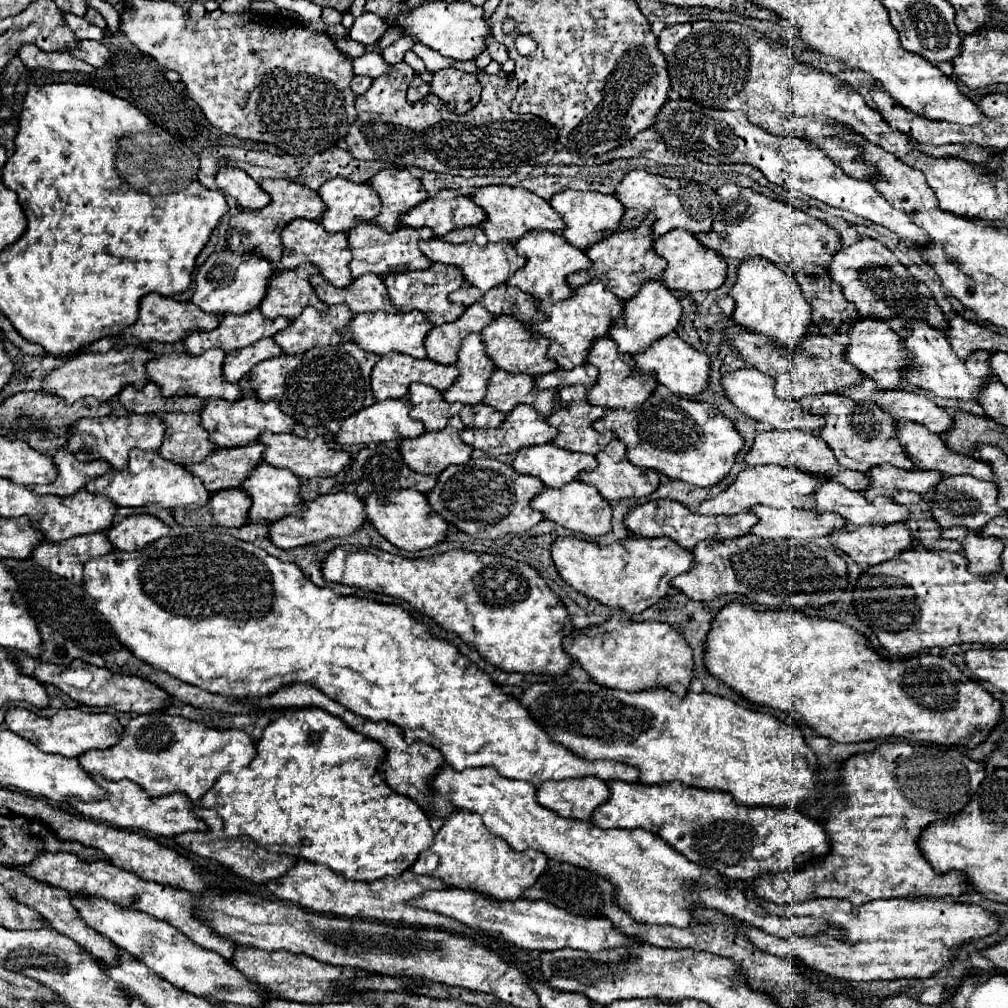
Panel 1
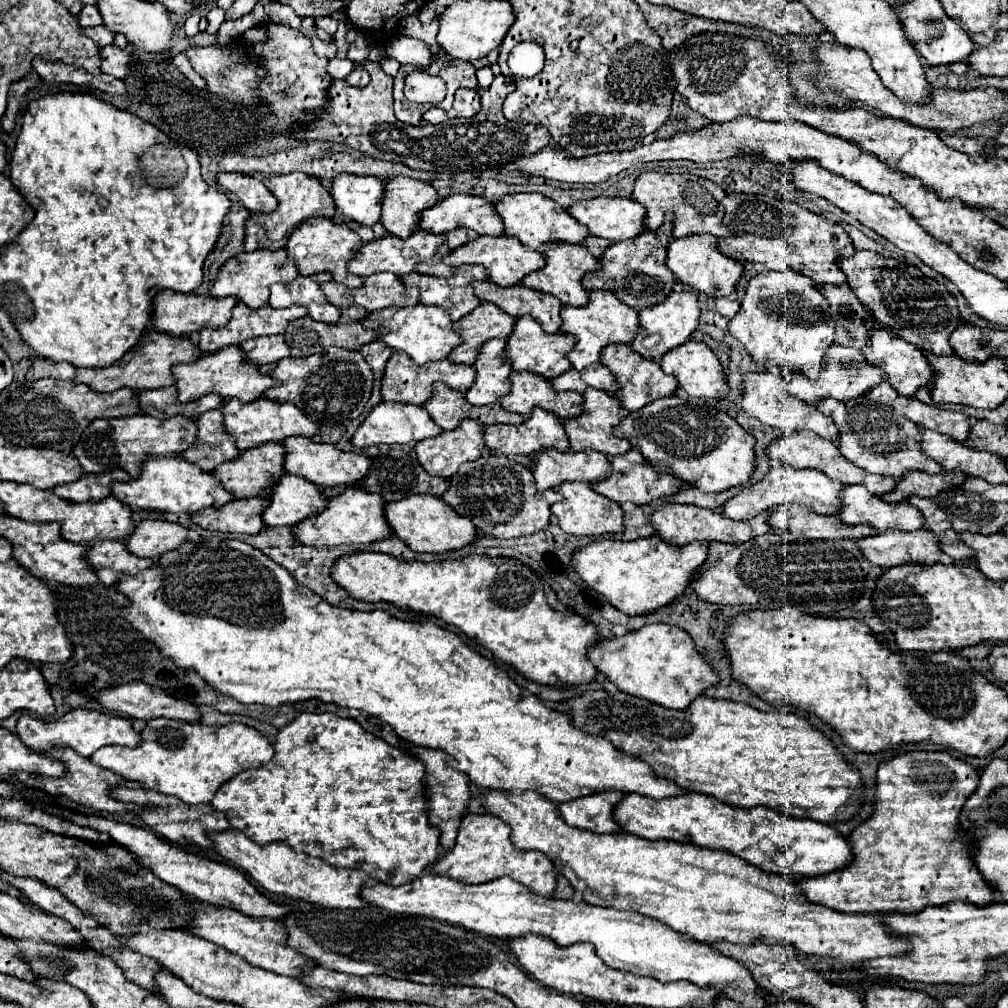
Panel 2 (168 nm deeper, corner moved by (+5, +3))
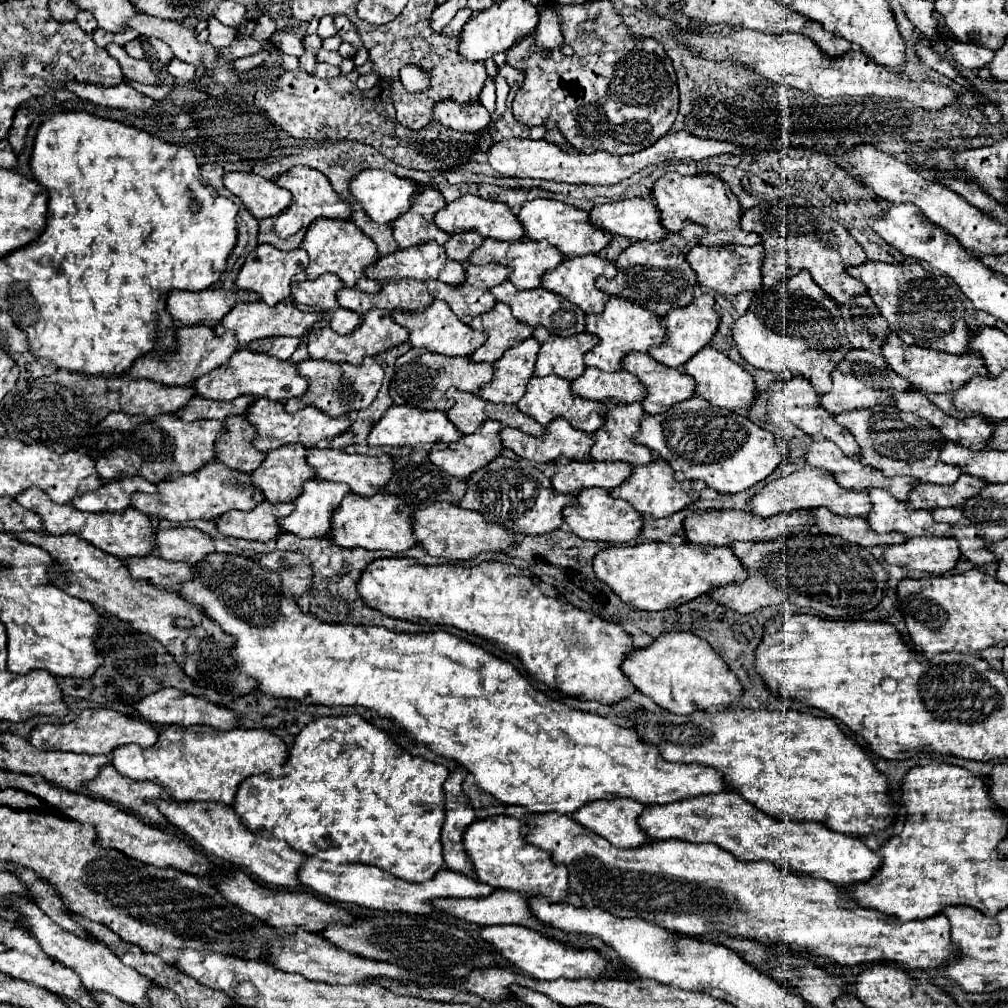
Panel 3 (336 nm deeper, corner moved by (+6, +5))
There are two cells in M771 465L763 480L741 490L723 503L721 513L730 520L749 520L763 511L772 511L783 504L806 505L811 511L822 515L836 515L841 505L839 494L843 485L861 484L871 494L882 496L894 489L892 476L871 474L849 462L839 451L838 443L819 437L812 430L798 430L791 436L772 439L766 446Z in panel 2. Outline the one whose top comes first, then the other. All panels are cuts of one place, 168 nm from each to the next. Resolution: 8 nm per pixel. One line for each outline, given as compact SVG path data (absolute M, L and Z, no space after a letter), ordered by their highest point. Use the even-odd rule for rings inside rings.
M798 430L791 436L780 436L772 439L766 446L766 454L771 464L782 464L793 469L815 469L823 472L827 477L842 482L843 485L861 484L870 490L871 494L882 496L894 489L895 481L892 476L871 474L849 462L839 451L838 443L819 437L812 430Z
M771 464L763 480L741 490L723 503L721 513L730 520L749 520L763 511L772 511L783 504L806 505L811 511L822 515L836 515L841 505L839 494L842 490L842 482L827 477L823 472L815 469L793 469L782 464Z

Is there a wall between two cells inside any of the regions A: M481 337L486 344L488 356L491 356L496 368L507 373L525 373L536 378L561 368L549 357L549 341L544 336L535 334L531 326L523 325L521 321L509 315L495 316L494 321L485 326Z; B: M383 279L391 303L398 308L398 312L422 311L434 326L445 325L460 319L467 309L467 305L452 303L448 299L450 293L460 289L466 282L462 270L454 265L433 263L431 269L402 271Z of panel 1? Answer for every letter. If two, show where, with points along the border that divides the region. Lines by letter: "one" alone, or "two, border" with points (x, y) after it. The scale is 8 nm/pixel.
A: one
B: one

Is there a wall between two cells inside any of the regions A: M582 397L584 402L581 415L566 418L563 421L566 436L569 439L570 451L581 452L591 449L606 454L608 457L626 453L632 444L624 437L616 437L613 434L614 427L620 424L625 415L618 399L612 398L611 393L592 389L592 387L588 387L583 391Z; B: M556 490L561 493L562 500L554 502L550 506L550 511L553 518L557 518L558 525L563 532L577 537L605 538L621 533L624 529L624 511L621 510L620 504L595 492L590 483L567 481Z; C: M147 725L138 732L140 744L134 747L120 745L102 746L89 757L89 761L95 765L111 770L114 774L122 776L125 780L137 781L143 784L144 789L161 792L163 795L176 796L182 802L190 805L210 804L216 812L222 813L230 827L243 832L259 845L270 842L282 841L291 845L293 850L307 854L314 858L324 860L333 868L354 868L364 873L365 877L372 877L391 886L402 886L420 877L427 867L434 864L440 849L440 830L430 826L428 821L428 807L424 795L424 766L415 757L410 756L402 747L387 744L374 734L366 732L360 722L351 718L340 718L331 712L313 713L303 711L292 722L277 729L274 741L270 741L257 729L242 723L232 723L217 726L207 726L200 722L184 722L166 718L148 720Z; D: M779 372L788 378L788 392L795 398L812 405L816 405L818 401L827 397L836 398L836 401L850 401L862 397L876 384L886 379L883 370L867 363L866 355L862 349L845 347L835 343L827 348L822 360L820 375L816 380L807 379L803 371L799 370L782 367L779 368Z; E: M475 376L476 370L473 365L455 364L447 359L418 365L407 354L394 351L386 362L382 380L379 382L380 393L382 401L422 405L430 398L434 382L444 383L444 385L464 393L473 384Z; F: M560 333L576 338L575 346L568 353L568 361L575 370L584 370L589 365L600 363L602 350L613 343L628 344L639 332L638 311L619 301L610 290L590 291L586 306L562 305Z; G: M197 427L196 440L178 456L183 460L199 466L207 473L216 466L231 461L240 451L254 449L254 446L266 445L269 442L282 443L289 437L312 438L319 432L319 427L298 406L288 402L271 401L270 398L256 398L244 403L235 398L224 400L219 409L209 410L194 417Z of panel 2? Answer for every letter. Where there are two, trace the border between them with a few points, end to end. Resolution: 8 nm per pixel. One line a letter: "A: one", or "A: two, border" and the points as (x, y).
A: one
B: one
C: two, border (273, 742), (273, 753), (269, 759), (233, 775), (212, 795), (210, 803)
D: one
E: one
F: one
G: two, border (219, 409), (222, 415), (223, 431), (240, 450)

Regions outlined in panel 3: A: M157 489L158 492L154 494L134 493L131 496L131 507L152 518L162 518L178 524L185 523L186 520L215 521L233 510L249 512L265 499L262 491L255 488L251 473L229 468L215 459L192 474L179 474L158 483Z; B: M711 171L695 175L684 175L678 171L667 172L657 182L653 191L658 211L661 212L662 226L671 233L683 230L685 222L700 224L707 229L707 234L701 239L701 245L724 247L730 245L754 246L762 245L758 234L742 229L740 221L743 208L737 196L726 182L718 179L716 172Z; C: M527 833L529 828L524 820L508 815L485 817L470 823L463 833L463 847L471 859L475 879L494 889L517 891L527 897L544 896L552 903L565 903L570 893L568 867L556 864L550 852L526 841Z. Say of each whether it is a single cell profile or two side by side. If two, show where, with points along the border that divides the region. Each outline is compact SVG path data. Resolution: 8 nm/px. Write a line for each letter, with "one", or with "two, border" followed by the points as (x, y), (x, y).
A: one
B: one
C: one

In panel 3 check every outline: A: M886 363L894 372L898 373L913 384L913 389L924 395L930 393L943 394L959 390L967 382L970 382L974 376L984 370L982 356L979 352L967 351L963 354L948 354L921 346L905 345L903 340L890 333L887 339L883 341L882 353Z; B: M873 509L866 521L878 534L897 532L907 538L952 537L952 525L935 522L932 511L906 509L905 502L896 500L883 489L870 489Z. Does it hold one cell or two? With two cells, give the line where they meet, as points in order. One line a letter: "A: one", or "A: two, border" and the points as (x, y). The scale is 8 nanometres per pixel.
A: one
B: one

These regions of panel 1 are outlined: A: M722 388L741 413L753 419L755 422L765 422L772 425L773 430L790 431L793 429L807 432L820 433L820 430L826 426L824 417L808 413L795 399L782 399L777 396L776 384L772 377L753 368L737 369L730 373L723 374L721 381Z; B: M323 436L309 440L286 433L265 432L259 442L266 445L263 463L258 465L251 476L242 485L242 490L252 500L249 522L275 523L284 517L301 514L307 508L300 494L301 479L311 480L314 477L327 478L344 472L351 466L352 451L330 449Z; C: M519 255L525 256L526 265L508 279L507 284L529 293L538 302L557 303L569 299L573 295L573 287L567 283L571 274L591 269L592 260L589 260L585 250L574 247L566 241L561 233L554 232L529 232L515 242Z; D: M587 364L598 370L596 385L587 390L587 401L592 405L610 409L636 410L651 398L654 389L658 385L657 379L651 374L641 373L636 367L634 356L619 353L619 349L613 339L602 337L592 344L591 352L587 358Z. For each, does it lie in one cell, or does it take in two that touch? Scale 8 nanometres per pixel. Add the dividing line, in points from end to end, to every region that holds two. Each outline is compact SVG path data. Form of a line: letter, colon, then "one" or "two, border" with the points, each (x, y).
A: one
B: two, border (263, 462), (288, 468), (301, 478)
C: one
D: one

